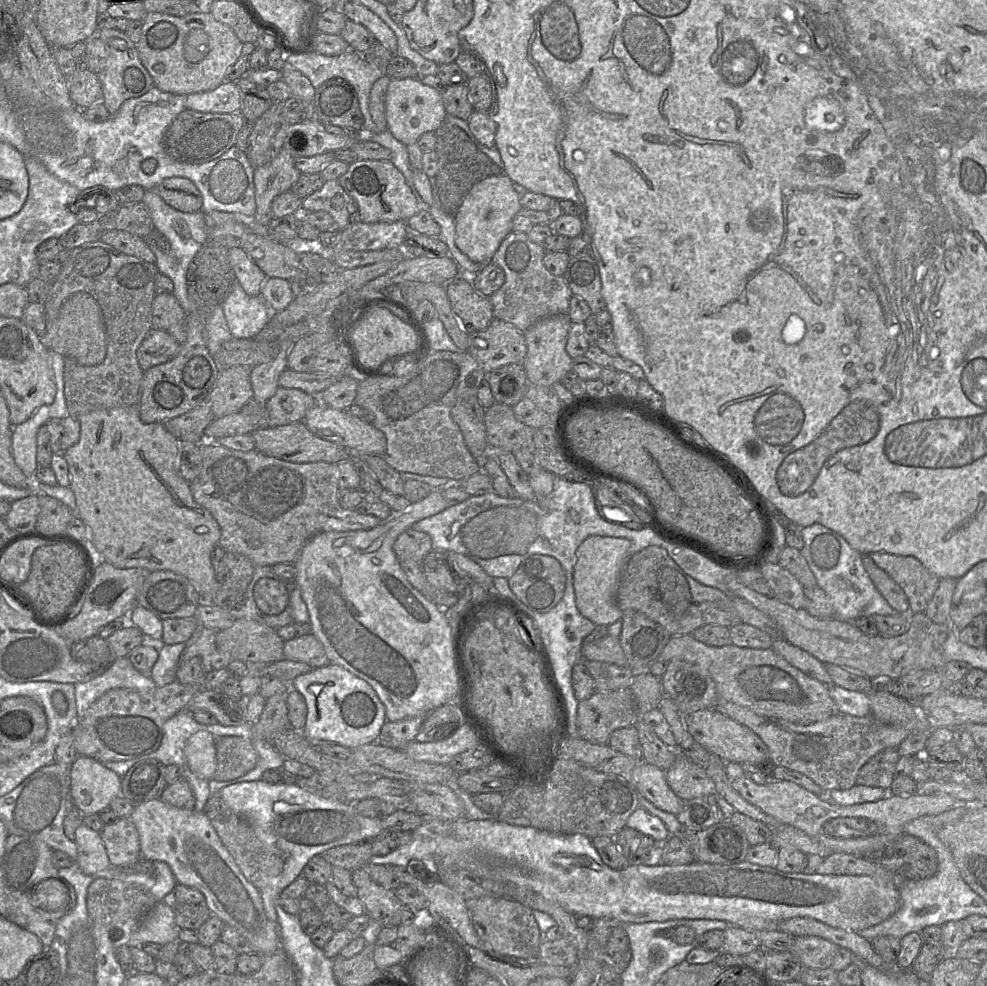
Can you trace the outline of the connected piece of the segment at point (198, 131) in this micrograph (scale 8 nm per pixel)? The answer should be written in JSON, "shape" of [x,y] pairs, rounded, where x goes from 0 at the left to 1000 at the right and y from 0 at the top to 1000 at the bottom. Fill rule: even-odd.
{"shape":[[[188,110],[172,126],[165,148],[177,163],[188,166],[205,166],[221,160],[239,146],[239,140],[249,122],[243,114],[206,115]]]}

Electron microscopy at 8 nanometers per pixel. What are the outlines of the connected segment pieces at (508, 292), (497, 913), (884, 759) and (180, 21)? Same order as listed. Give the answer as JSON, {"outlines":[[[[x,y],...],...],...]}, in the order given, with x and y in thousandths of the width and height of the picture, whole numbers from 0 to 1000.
{"outlines":[[[[518,234],[508,245],[497,266],[505,269],[512,278],[510,289],[495,303],[499,310],[501,323],[519,328],[528,337],[532,337],[545,325],[564,318],[575,318],[578,303],[581,300],[570,280],[557,277],[550,268],[552,253],[550,248],[538,244],[531,235]]],[[[489,909],[473,912],[478,937],[486,951],[504,967],[521,972],[545,971],[550,947],[540,929],[540,923],[516,911]]],[[[899,759],[881,769],[870,781],[866,794],[882,798],[902,800],[907,776],[912,767],[909,760]]],[[[148,12],[138,48],[143,64],[165,93],[191,96],[216,91],[229,82],[231,71],[240,62],[245,43],[231,26],[212,13],[174,16]]]]}

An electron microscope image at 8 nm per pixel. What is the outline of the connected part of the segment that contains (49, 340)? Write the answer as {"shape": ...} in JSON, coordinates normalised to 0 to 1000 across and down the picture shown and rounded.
{"shape":[[[75,297],[65,305],[55,325],[48,324],[42,344],[51,357],[72,363],[83,371],[102,369],[108,358],[108,347],[105,322],[99,306],[89,297]]]}

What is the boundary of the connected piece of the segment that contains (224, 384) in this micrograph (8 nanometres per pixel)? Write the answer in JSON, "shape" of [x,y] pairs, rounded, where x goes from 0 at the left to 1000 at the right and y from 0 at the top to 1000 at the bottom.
{"shape":[[[238,370],[223,375],[212,400],[216,425],[241,418],[256,405],[254,373]]]}

